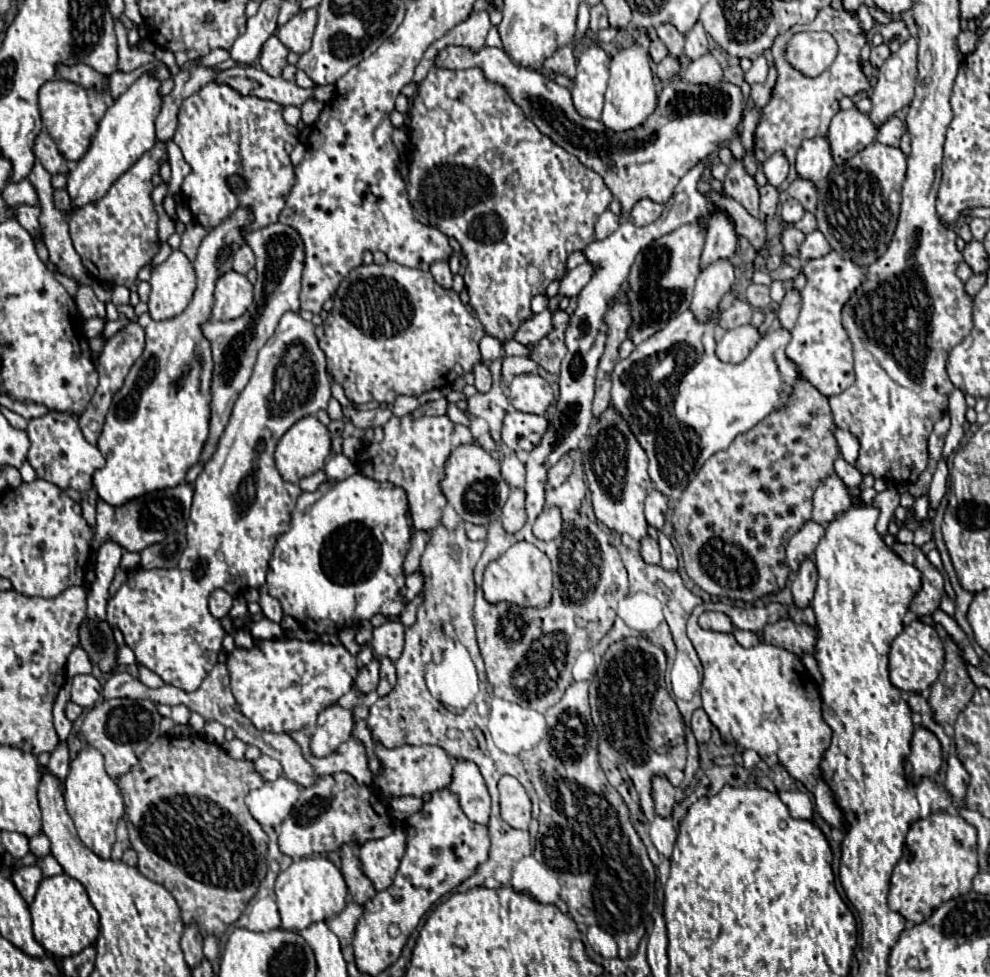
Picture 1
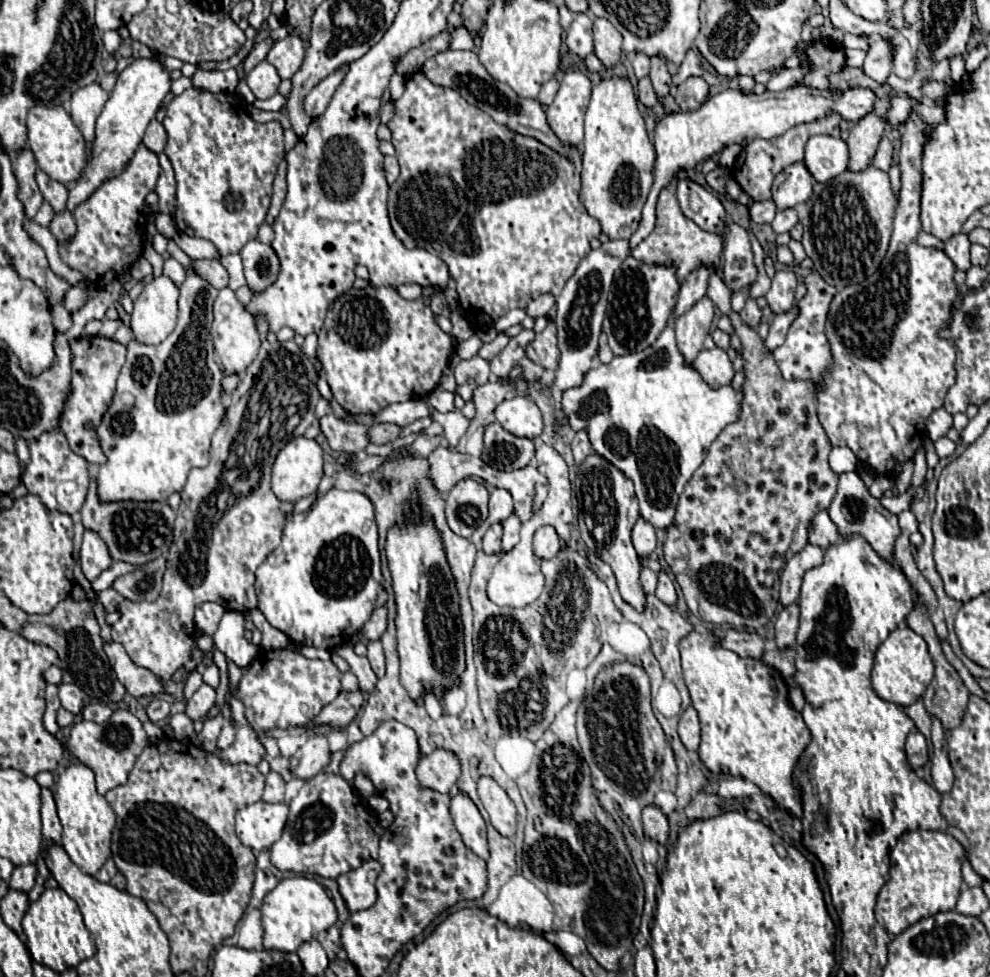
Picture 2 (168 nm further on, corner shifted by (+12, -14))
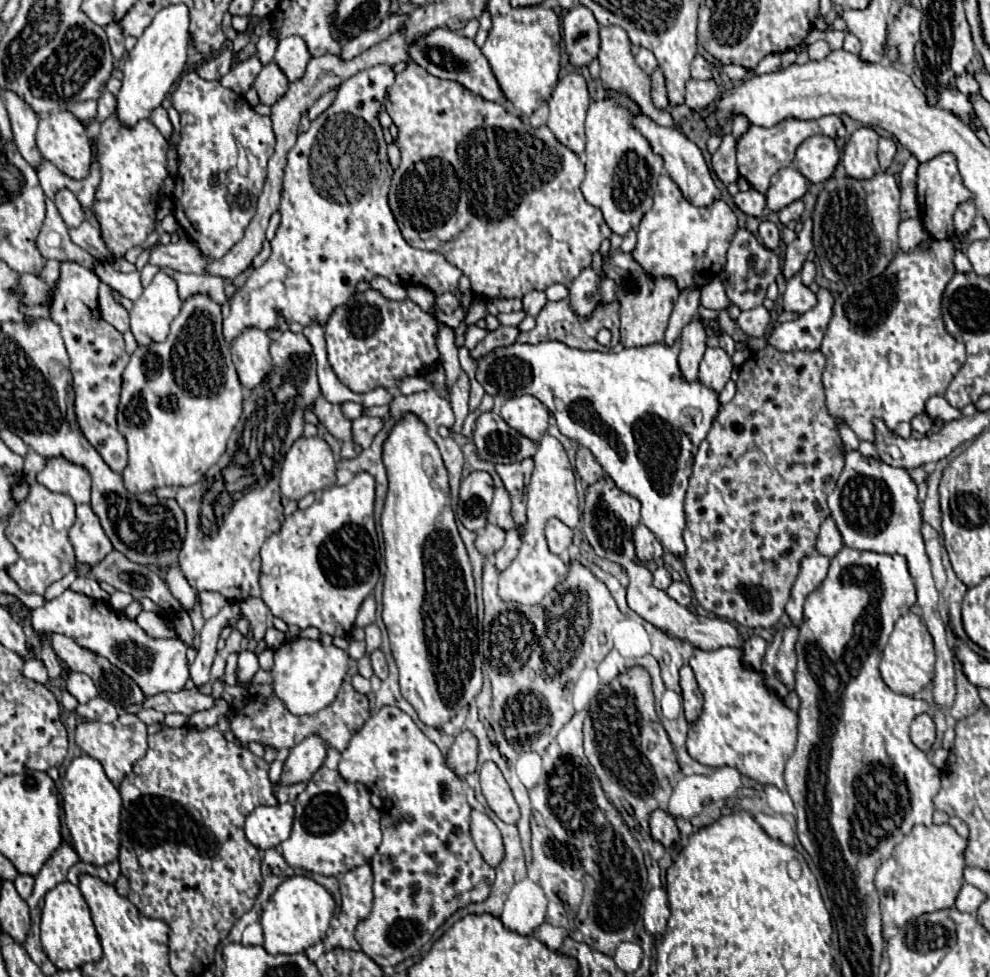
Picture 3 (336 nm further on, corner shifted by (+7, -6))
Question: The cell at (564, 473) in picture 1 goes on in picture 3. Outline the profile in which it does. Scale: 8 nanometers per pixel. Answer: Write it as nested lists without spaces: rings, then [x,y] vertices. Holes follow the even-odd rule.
[[[525,458],[515,464],[495,464],[495,472],[503,480],[511,502],[513,502],[513,520],[515,524],[525,524],[525,488],[531,480],[531,472],[535,468],[533,458]]]

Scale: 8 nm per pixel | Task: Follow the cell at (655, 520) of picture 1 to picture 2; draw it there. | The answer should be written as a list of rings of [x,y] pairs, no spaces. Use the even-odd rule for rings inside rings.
[[[642,518],[632,528],[632,544],[638,556],[650,556],[656,550],[656,530]]]

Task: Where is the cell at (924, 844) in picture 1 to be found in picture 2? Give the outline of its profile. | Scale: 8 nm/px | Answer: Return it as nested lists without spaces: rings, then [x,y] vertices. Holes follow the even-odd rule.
[[[916,830],[902,834],[890,854],[890,878],[878,894],[876,904],[878,924],[882,924],[888,932],[896,936],[926,916],[954,910],[962,886],[960,874],[962,858],[964,858],[962,844],[948,832]]]

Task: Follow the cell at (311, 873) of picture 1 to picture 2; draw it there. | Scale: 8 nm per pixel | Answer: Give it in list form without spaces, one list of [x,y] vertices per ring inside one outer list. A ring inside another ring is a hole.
[[[306,876],[284,878],[272,892],[266,894],[264,906],[260,910],[264,926],[264,948],[276,952],[296,952],[300,944],[310,942],[336,922],[334,902],[314,878]]]

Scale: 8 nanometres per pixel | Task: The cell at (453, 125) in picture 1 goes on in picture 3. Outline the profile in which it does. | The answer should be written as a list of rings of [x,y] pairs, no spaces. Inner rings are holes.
[[[407,64],[407,68],[395,76],[393,86],[387,90],[385,110],[389,112],[395,126],[399,128],[399,136],[397,136],[395,144],[401,150],[401,164],[393,172],[393,178],[391,178],[389,206],[401,228],[401,234],[411,246],[421,248],[421,250],[439,252],[453,266],[457,266],[471,280],[473,296],[477,296],[481,300],[523,298],[531,290],[547,290],[551,284],[557,284],[557,282],[569,286],[571,280],[575,280],[575,276],[579,276],[579,272],[583,268],[587,268],[587,264],[591,264],[591,256],[599,250],[601,242],[611,236],[611,230],[607,228],[599,208],[587,204],[581,194],[581,182],[585,176],[583,162],[567,146],[559,144],[559,140],[555,140],[555,136],[551,134],[551,130],[547,126],[531,128],[531,124],[527,124],[519,116],[511,114],[505,106],[487,102],[481,96],[471,94],[459,82],[439,80],[439,78],[431,76],[425,68],[419,68],[419,64]]]

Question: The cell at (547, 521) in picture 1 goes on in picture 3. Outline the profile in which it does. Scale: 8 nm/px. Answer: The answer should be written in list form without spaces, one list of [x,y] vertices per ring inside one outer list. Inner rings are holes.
[[[551,518],[545,526],[545,538],[547,538],[547,544],[549,544],[549,550],[553,554],[561,554],[569,544],[571,544],[571,538],[573,538],[573,530],[569,526],[565,526],[561,520],[557,518]]]

